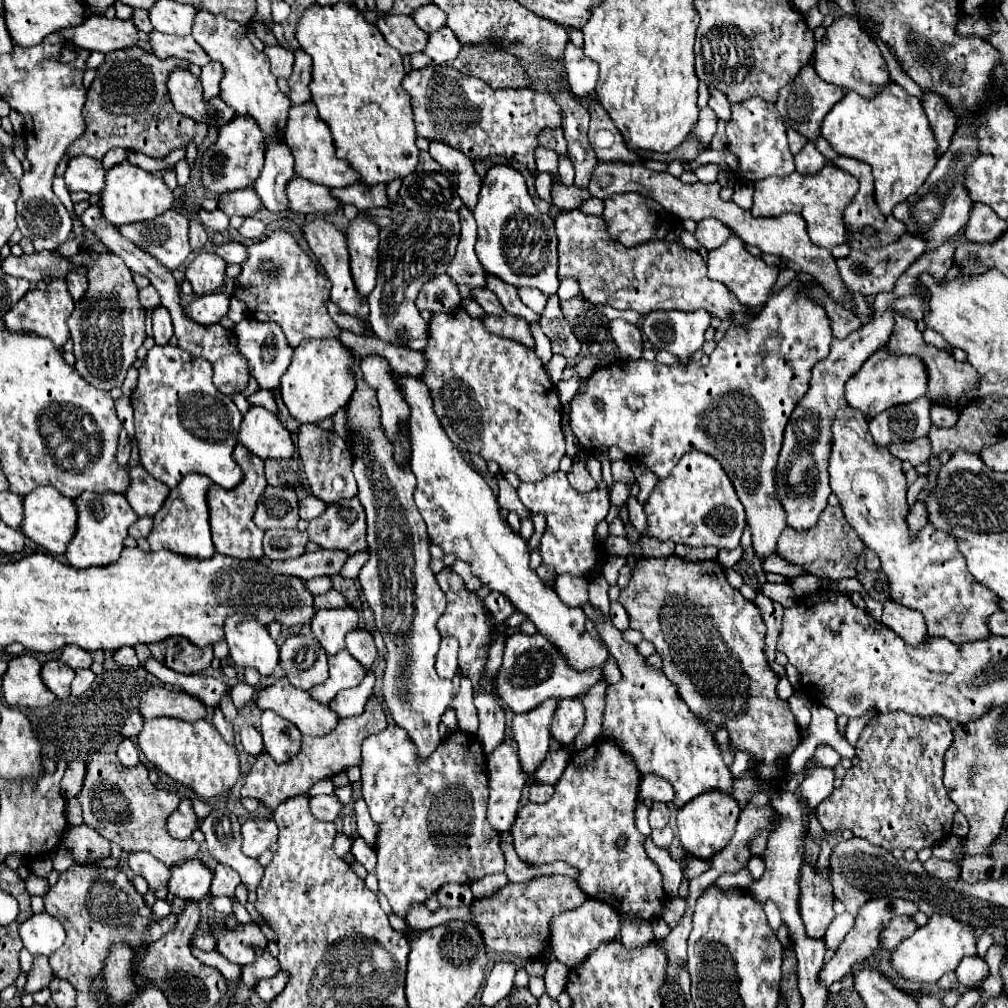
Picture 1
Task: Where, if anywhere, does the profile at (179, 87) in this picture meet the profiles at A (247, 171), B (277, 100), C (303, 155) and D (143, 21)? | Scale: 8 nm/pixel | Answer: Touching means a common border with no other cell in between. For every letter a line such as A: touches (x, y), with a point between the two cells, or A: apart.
A: touches (228, 122)
B: touches (227, 104)
C: apart
D: apart

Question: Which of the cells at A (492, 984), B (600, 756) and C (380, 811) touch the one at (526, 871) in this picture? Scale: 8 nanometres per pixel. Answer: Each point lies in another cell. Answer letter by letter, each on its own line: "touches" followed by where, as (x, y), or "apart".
A: apart
B: touches (541, 864)
C: touches (504, 857)

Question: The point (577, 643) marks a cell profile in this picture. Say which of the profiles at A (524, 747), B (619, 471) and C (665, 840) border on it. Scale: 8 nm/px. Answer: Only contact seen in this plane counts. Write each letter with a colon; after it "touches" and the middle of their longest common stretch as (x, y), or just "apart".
A: apart
B: apart
C: apart

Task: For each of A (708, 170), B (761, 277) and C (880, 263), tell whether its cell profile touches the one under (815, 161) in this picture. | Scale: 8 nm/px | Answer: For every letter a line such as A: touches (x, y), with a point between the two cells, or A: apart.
A: apart
B: apart
C: apart

